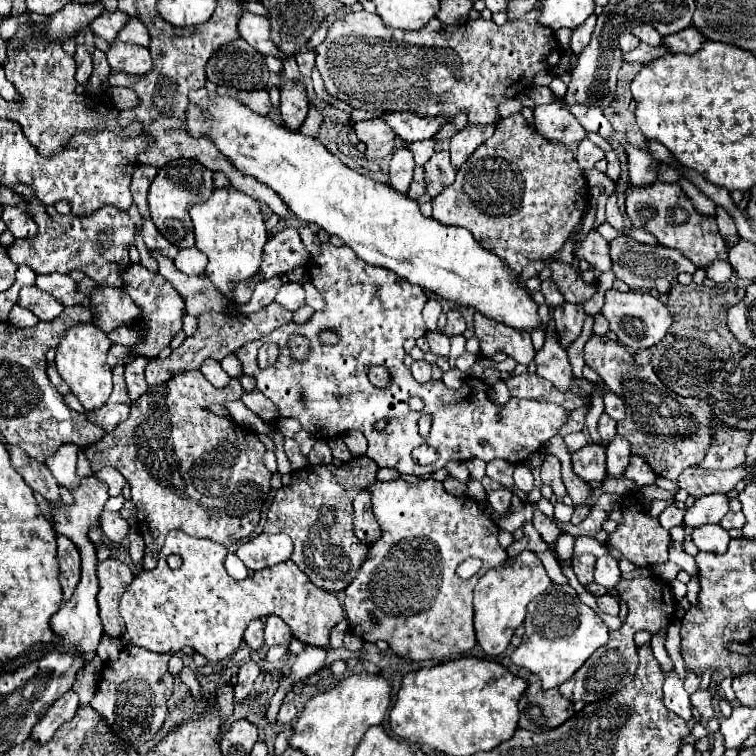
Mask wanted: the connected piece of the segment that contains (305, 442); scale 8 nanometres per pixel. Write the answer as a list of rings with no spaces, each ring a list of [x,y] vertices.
[[[302,430],[302,432],[298,432],[298,434],[294,436],[294,440],[300,444],[300,452],[302,452],[304,456],[308,456],[308,452],[310,452],[312,446],[314,446],[314,438],[312,438],[312,434],[306,432],[306,430]]]

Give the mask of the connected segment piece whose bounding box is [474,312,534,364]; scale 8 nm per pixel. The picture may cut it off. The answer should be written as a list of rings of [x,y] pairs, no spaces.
[[[478,312],[474,314],[474,334],[480,340],[482,356],[504,352],[518,364],[530,364],[534,360],[534,346],[530,334],[518,334],[518,330],[510,330],[510,326],[486,320]]]

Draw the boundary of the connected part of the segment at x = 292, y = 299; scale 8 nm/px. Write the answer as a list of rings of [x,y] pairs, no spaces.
[[[296,282],[282,284],[282,288],[278,290],[278,296],[276,296],[276,302],[280,302],[282,306],[286,306],[292,312],[302,308],[306,304],[304,302],[304,288],[302,288],[302,284],[296,284]]]

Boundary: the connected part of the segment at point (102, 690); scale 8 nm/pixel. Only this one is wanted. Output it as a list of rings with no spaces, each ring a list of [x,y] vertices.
[[[134,646],[124,648],[118,660],[108,662],[102,668],[102,680],[90,702],[112,732],[140,752],[148,748],[148,742],[154,740],[166,720],[166,702],[174,690],[174,680],[166,668],[168,660],[170,654],[156,654]]]

